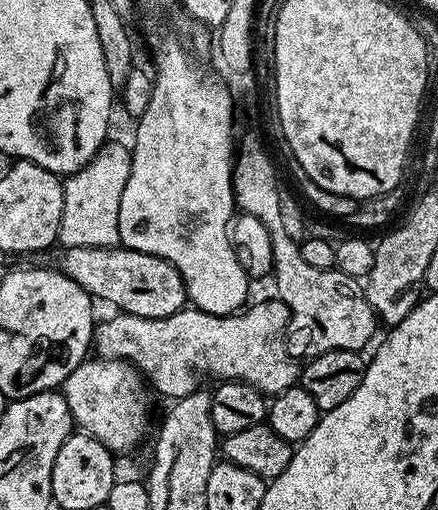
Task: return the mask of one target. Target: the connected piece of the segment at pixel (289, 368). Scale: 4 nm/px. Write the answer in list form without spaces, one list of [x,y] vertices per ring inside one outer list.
[[[279,297],[271,298],[265,303],[253,302],[247,309],[235,315],[211,315],[205,311],[197,311],[191,305],[185,306],[183,311],[161,319],[112,313],[109,319],[104,319],[101,323],[99,320],[95,324],[94,351],[102,359],[128,360],[147,380],[151,390],[153,387],[158,394],[165,395],[168,401],[181,399],[198,390],[196,371],[200,375],[213,375],[216,381],[245,383],[265,396],[275,397],[297,382],[298,363],[289,355],[286,346],[288,307]]]

